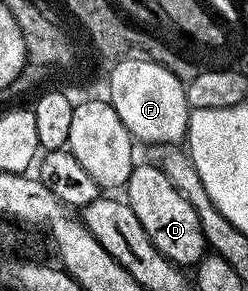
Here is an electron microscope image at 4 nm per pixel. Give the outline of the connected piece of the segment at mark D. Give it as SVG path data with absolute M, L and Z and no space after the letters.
M139 162L132 169L124 188L124 199L136 213L136 218L144 227L144 232L151 238L152 245L178 267L193 268L203 255L207 254L208 246L201 231L200 218L197 217L196 209L153 162Z

